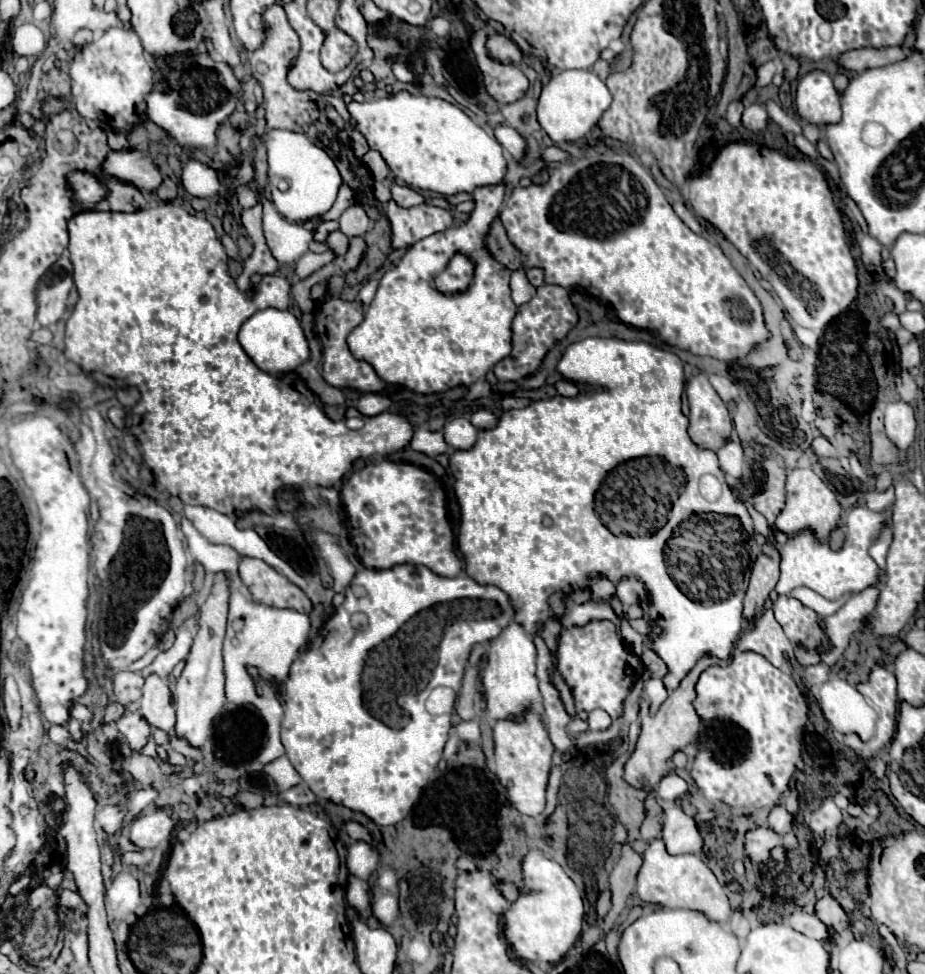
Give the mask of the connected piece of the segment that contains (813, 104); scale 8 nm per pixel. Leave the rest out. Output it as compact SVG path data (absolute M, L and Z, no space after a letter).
M813 69L799 77L795 105L799 117L809 123L823 125L841 119L839 93L833 87L833 79L821 69Z

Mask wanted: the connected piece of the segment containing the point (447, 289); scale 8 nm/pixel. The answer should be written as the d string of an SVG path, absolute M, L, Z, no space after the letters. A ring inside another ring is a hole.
M455 253L449 259L449 265L433 277L433 285L439 293L445 295L463 293L473 283L473 273L475 273L473 259L465 257L465 253Z

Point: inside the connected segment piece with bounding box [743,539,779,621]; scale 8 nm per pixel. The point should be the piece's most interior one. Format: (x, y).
(764, 575)

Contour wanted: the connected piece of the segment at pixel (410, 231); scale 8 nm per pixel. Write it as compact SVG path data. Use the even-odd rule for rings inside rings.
M389 199L385 203L385 215L391 223L393 249L407 249L433 233L453 227L453 215L449 211L427 203L405 209Z

